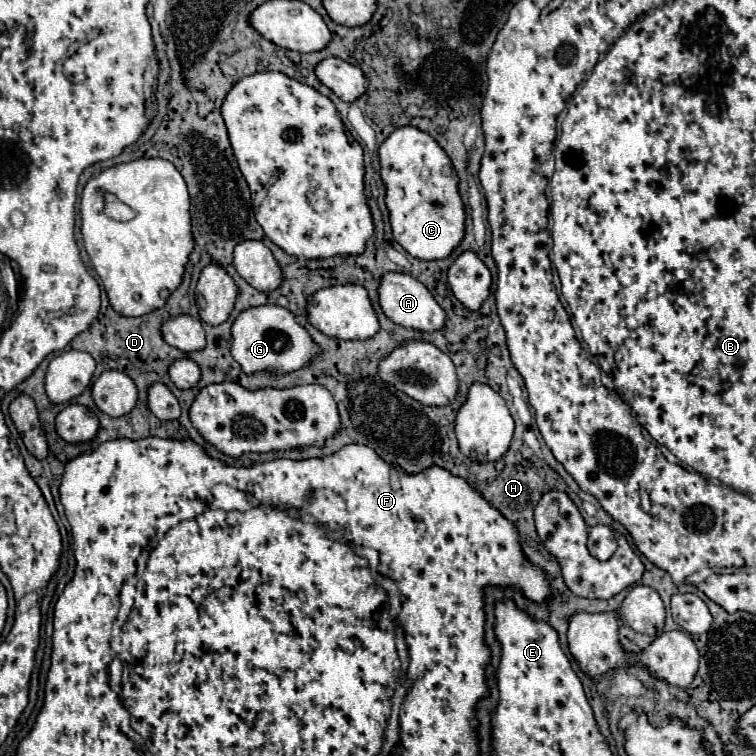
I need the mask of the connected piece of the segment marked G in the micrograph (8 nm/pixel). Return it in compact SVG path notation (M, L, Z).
M254 306L238 314L232 324L232 356L242 366L244 372L274 370L292 372L306 364L318 354L318 344L308 336L308 332L296 322L294 314L282 306Z

